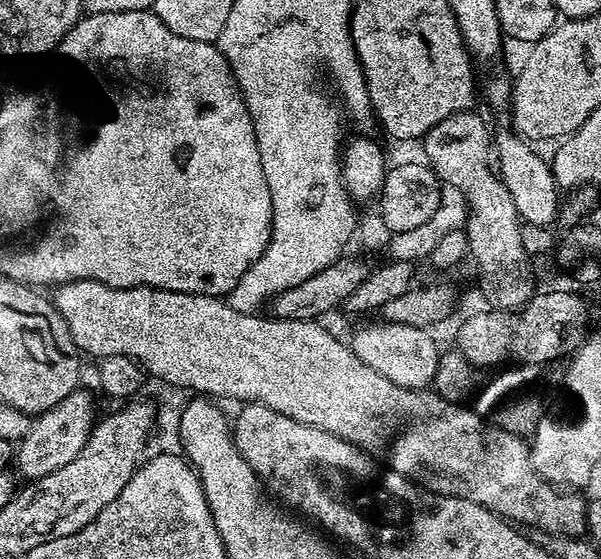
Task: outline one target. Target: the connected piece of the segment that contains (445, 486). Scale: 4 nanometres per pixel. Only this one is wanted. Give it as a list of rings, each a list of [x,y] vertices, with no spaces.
[[[78,280],[77,282],[60,283],[59,286],[55,287],[53,294],[56,295],[51,295],[50,301],[56,307],[56,311],[66,320],[66,324],[70,328],[70,336],[74,340],[77,350],[83,352],[85,355],[93,354],[93,359],[99,360],[106,356],[134,358],[151,377],[153,374],[154,377],[161,378],[162,381],[169,382],[172,386],[181,386],[184,390],[196,390],[192,392],[195,392],[197,395],[215,396],[217,399],[233,398],[236,404],[261,402],[282,416],[290,416],[290,420],[298,420],[298,424],[310,424],[314,428],[322,428],[326,432],[330,432],[334,436],[338,436],[342,440],[354,444],[360,450],[366,451],[367,454],[379,460],[385,467],[391,468],[394,472],[398,472],[403,476],[403,478],[408,478],[411,482],[415,482],[423,490],[429,490],[435,494],[445,494],[448,498],[461,498],[462,500],[470,500],[474,504],[482,504],[482,508],[493,510],[495,514],[499,514],[501,518],[506,518],[513,524],[525,522],[528,526],[537,526],[535,528],[537,531],[546,534],[564,535],[566,537],[577,537],[585,533],[585,499],[582,500],[576,495],[579,493],[569,492],[564,488],[557,488],[540,478],[536,474],[536,469],[532,464],[532,452],[529,443],[521,435],[511,434],[509,430],[504,430],[501,426],[493,424],[489,419],[488,423],[486,419],[479,418],[479,416],[484,416],[477,413],[475,409],[473,409],[474,411],[467,410],[464,404],[445,398],[443,394],[437,392],[435,389],[411,390],[410,388],[402,388],[398,384],[386,380],[386,376],[382,376],[382,372],[374,372],[374,368],[370,368],[370,364],[362,364],[362,360],[358,360],[358,356],[352,350],[351,345],[347,341],[339,342],[326,327],[320,326],[324,324],[321,324],[319,321],[309,320],[303,322],[297,318],[274,318],[271,316],[260,318],[261,315],[259,313],[247,314],[246,312],[238,312],[238,308],[230,308],[228,301],[220,296],[187,294],[186,292],[174,292],[173,290],[155,290],[153,286],[110,288],[101,282]]]

